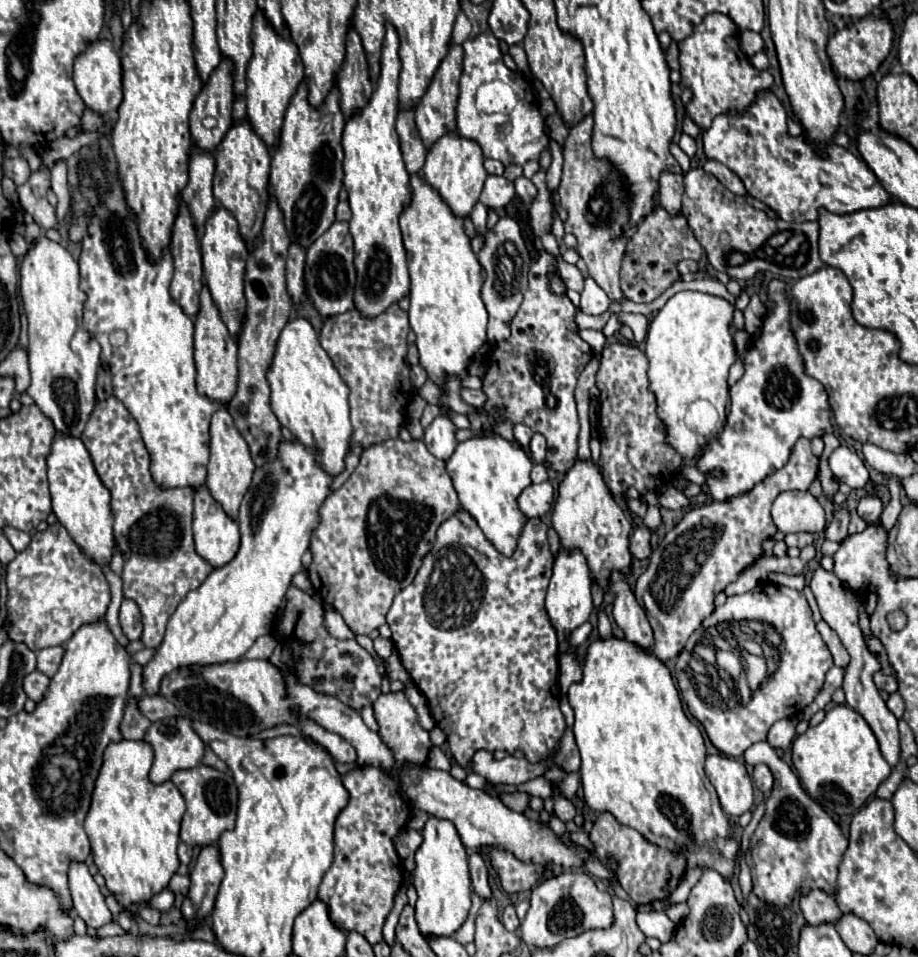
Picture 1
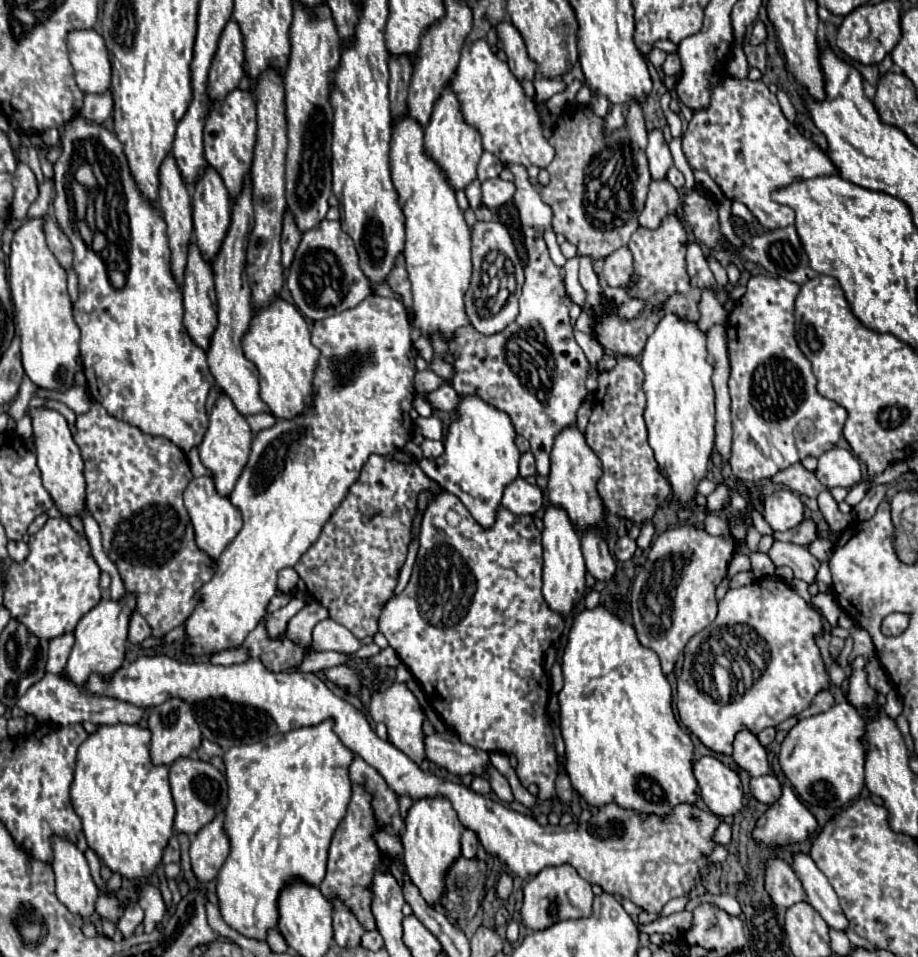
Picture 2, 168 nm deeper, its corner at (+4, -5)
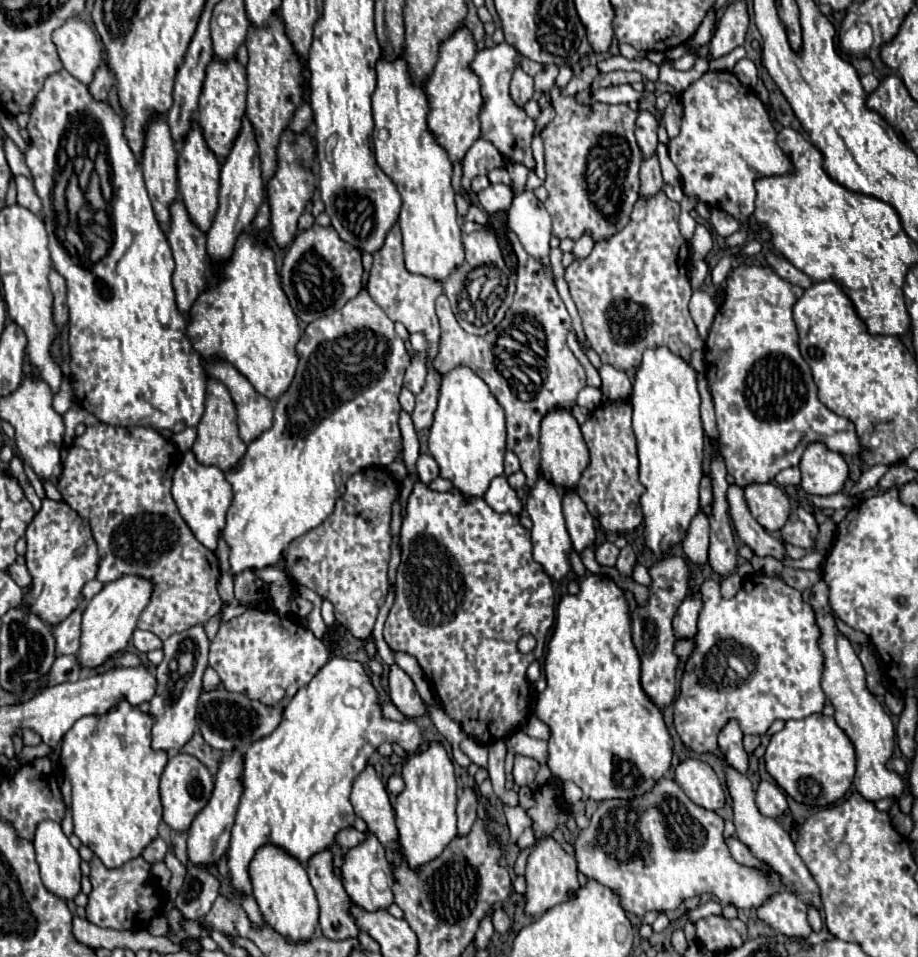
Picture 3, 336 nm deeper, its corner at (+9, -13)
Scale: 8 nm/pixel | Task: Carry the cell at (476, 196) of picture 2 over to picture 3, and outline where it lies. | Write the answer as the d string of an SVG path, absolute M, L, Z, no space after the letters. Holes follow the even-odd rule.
M476 140L474 146L468 150L468 154L464 156L462 162L462 190L468 196L474 196L470 182L480 176L486 174L486 164L498 164L498 168L504 166L504 158L498 154L498 150L494 150L492 142L486 140Z

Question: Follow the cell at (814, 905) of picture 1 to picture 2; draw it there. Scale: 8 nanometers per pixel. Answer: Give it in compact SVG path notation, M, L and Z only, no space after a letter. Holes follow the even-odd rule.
M769 856L765 862L765 892L777 906L793 906L795 902L807 900L807 894L791 870L791 866L775 856Z

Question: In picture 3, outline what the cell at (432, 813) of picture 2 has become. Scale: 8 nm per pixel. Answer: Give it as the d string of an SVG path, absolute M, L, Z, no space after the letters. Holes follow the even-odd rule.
M430 744L426 750L408 756L402 768L402 778L406 788L396 798L396 828L400 832L406 862L418 872L424 864L436 860L456 838L456 778L452 762L442 744Z

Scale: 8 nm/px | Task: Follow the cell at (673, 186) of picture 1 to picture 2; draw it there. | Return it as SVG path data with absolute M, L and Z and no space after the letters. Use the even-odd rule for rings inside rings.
M651 130L651 132L649 132L647 158L649 158L651 176L653 176L653 178L665 178L667 170L673 166L673 158L671 158L669 146L667 146L661 130Z

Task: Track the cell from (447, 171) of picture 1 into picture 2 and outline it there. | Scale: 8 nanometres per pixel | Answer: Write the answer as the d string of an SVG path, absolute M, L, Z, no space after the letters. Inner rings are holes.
M451 84L445 86L441 96L433 104L429 124L425 126L425 150L433 160L437 160L437 164L447 174L449 184L455 190L467 188L467 184L477 178L477 164L479 164L479 158L483 154L481 136L473 126L469 126L465 122L465 118L461 114L461 108L459 108L457 94L453 92Z

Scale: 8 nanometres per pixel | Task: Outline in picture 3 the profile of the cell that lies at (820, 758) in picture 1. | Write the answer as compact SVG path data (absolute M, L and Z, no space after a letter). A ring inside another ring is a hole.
M812 714L802 720L788 720L784 730L772 736L766 748L766 770L778 786L796 802L826 808L838 802L854 780L854 746L838 728L832 716Z

